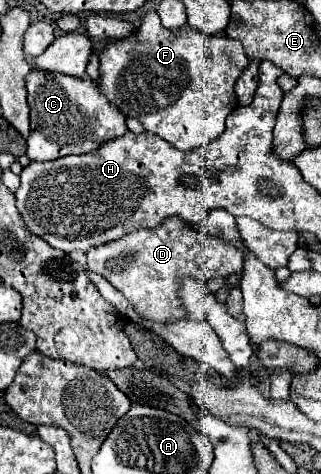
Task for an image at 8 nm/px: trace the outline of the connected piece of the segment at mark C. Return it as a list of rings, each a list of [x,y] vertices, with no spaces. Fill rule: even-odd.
[[[31,70],[25,76],[27,102],[31,108],[31,134],[27,138],[27,156],[31,160],[57,160],[67,154],[87,154],[103,142],[127,132],[125,116],[101,92],[95,80],[65,76],[59,72]]]

